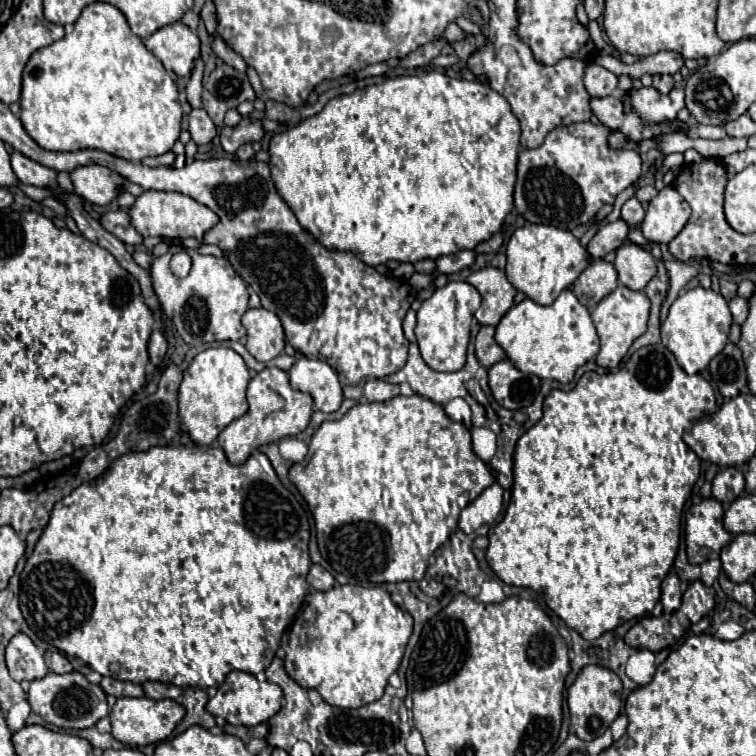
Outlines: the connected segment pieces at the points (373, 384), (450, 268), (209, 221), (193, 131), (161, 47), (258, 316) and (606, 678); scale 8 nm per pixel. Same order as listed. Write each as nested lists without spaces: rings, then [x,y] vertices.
[[[368,380],[362,388],[366,400],[370,402],[384,402],[390,400],[394,396],[400,394],[400,386],[398,384],[388,384],[386,380]]]
[[[464,250],[464,252],[454,252],[454,254],[448,254],[448,256],[440,256],[436,260],[438,264],[438,270],[442,274],[454,274],[454,272],[460,272],[468,266],[472,266],[476,260],[476,252],[474,250]]]
[[[146,190],[140,196],[136,196],[136,202],[128,210],[130,224],[142,234],[142,236],[158,236],[158,238],[202,238],[208,228],[212,228],[218,220],[218,216],[204,204],[198,204],[190,196],[184,196],[180,192],[158,192],[158,190]]]
[[[192,110],[188,114],[188,132],[196,144],[210,144],[216,136],[216,126],[206,114],[206,110]]]
[[[174,22],[156,30],[144,40],[146,48],[176,76],[188,76],[200,56],[198,36],[182,22]]]
[[[250,308],[242,316],[246,328],[246,350],[258,362],[270,362],[284,350],[284,328],[276,314],[264,308]]]
[[[584,666],[572,686],[568,688],[568,708],[570,708],[570,724],[582,740],[594,740],[596,736],[604,734],[604,730],[614,722],[622,708],[622,682],[620,678],[602,666]]]

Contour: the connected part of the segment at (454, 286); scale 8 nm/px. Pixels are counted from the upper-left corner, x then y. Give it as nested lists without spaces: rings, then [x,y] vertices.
[[[448,282],[446,286],[434,290],[434,294],[422,302],[414,334],[418,338],[420,354],[424,356],[424,362],[430,368],[436,368],[440,372],[456,372],[466,364],[470,324],[478,306],[480,306],[480,294],[468,282]]]

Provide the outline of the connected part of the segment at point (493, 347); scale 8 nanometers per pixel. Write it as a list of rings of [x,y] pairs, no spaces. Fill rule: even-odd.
[[[482,326],[476,334],[476,358],[484,368],[490,368],[492,364],[500,362],[504,358],[504,350],[494,340],[494,326]]]

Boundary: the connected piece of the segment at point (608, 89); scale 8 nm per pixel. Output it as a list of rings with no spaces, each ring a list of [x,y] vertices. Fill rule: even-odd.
[[[588,62],[584,72],[584,86],[590,96],[610,96],[618,86],[618,78],[596,62]]]

